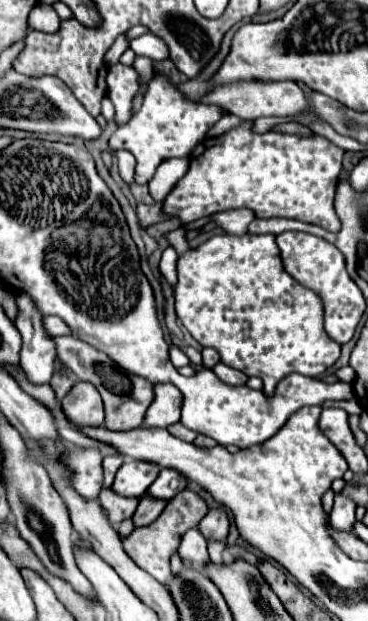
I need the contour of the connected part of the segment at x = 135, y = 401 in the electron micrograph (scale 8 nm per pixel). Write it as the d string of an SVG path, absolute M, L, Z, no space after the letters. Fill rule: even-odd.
M72 335L54 337L54 343L56 343L58 359L74 373L74 377L78 381L92 383L100 391L100 395L104 399L104 409L106 409L106 419L104 419L106 429L128 431L128 429L136 429L136 427L142 425L144 413L146 413L146 409L148 409L148 405L152 403L152 397L154 397L152 385L148 385L148 381L144 381L142 377L136 377L132 373L126 373L106 353L92 349L88 343L78 341Z

